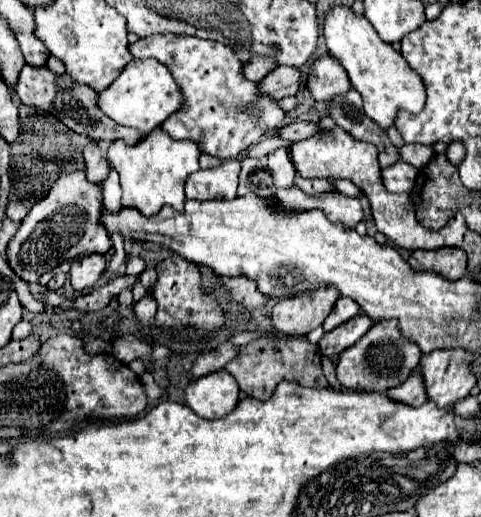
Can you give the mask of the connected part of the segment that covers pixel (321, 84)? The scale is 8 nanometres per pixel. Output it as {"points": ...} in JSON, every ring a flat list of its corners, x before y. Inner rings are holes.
{"points":[[326,54,314,62,306,84,316,102,328,102,332,96,350,90,348,74,332,54]]}

